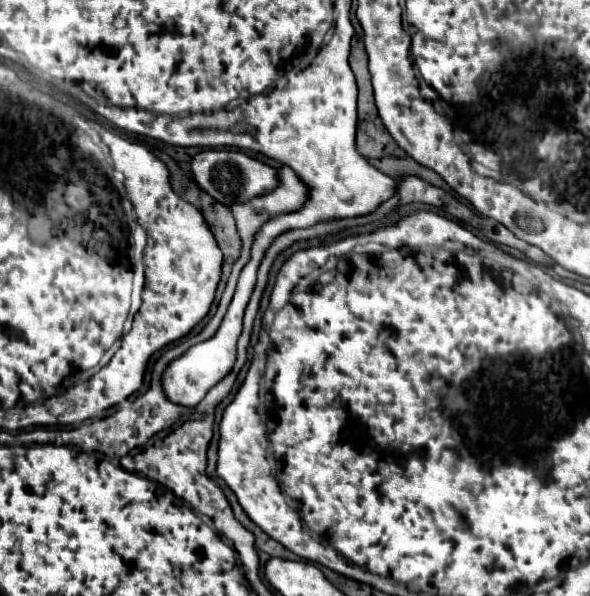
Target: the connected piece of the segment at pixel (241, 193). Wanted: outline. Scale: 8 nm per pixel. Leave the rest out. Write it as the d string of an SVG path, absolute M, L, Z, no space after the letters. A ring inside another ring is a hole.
M206 149L200 151L192 159L192 175L198 181L198 185L210 193L216 201L224 205L234 205L234 203L246 203L254 197L262 197L262 193L270 193L278 187L278 169L248 157L242 151L232 151L232 149Z

